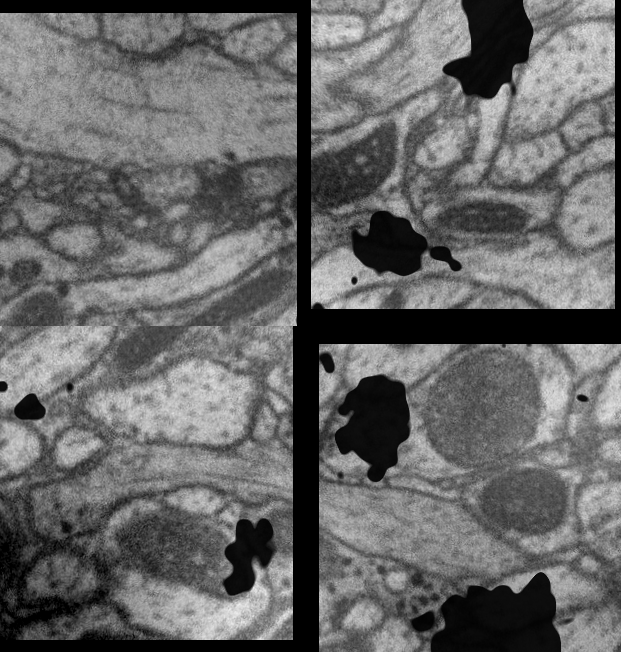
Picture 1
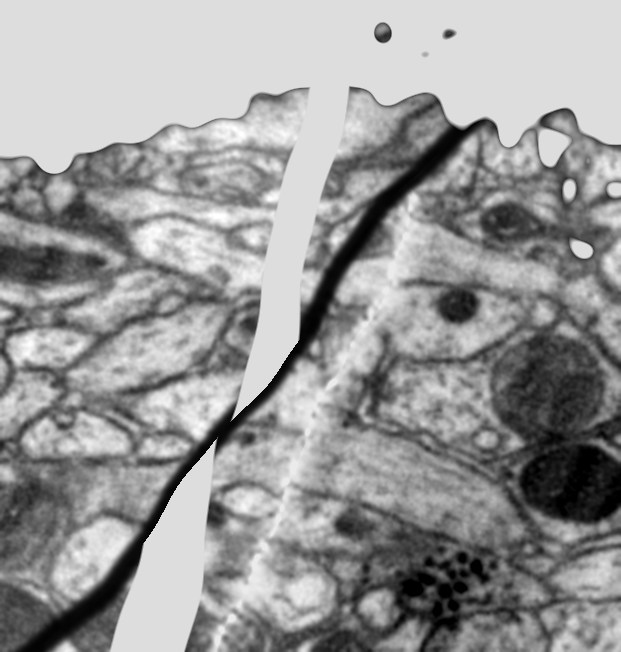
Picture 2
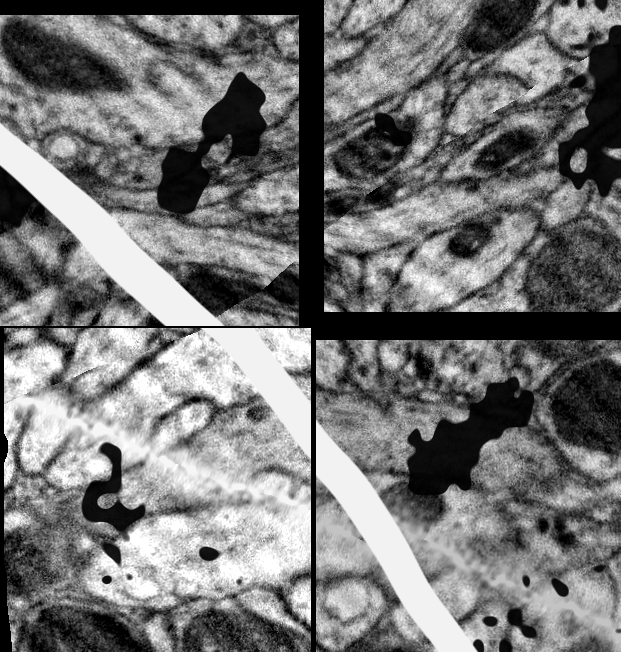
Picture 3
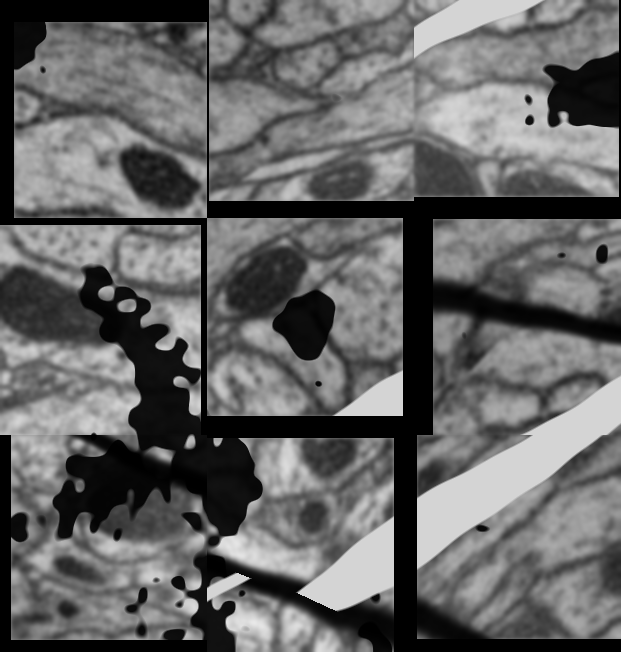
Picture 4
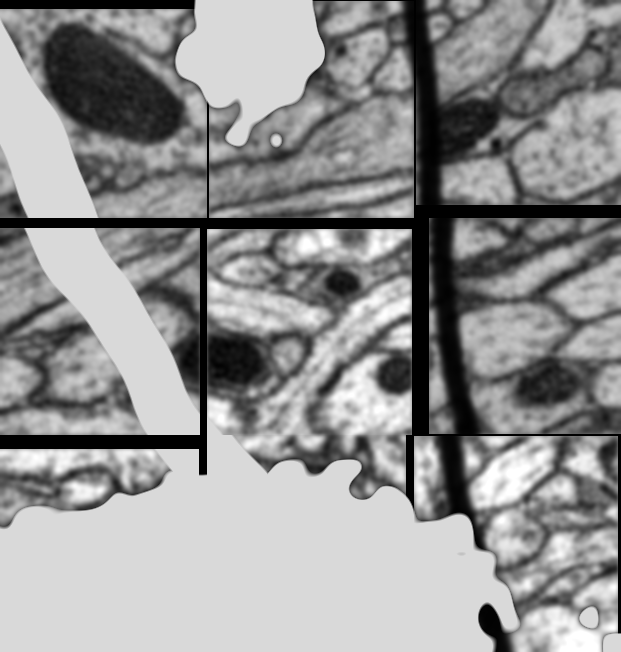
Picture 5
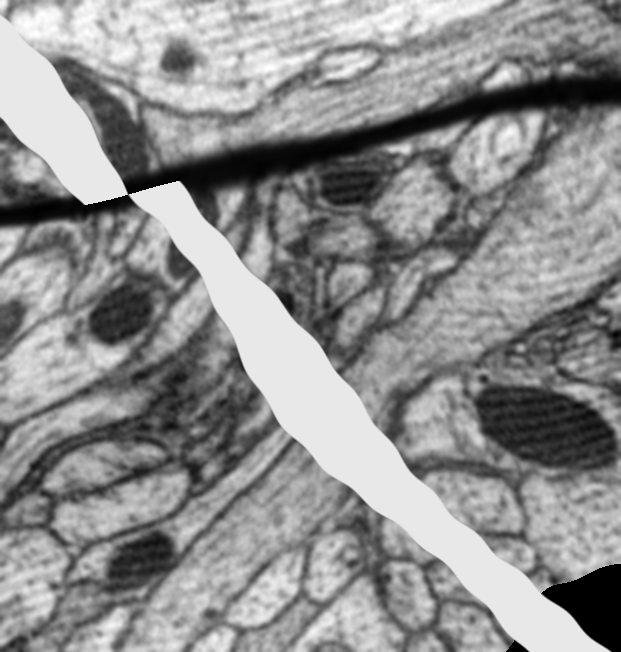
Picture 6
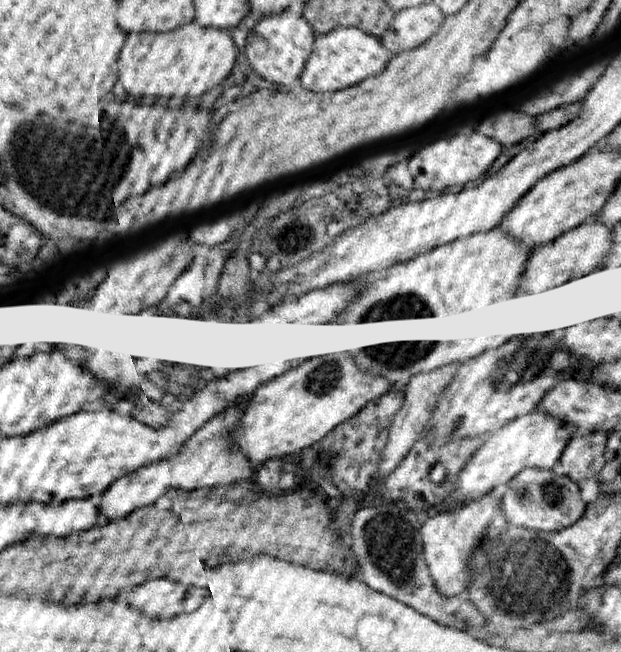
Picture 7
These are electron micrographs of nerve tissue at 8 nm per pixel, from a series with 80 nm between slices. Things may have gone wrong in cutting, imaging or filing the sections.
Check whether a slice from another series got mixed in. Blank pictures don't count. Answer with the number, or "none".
none

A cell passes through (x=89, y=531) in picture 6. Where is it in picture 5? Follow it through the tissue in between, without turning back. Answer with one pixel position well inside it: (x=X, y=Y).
(x=487, y=184)

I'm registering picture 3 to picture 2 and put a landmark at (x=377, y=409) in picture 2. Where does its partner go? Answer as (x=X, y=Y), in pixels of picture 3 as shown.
(x=420, y=383)

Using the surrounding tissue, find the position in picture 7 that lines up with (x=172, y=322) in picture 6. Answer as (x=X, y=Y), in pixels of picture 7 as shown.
(x=359, y=297)

